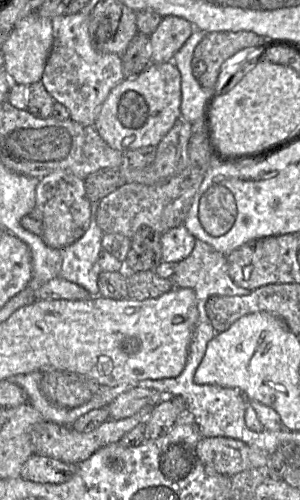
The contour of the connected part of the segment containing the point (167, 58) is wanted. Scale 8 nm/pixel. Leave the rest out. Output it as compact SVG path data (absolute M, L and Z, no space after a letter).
M176 16L162 18L158 28L150 36L152 63L171 62L193 32L194 26L186 19Z

